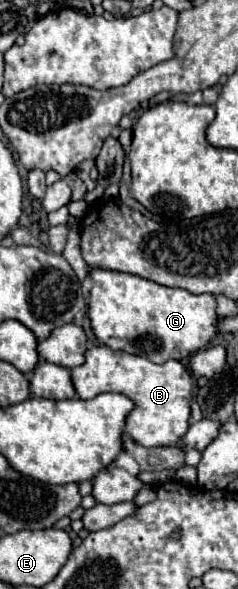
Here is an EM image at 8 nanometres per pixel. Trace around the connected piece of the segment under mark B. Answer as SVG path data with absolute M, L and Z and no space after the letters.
M107 345L87 349L85 363L71 369L73 385L79 397L97 397L105 391L127 395L135 401L135 411L127 417L127 435L143 447L171 447L177 445L189 429L193 377L181 361L169 359L165 363L151 363L145 357L113 353Z

